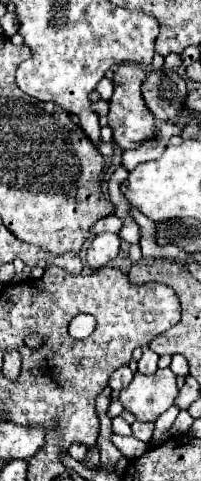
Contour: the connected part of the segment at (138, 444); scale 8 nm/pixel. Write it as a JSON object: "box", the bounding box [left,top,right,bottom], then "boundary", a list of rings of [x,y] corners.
{"box":[112,434,148,461],"boundary":[[[113,434],[112,443],[129,461],[138,459],[148,450],[148,445],[133,436],[120,436]]]}

